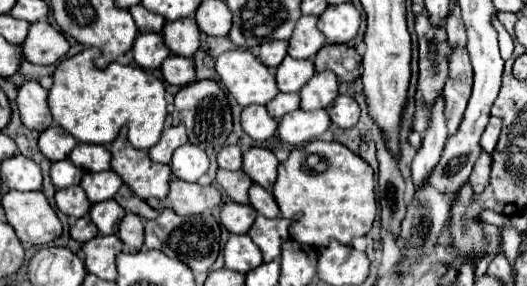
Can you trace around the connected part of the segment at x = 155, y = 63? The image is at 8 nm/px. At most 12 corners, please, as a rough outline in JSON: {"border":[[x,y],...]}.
{"border":[[138,34],[134,60],[156,70],[170,56],[162,34]]}

